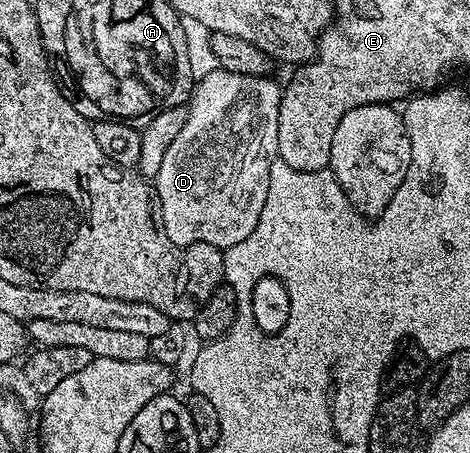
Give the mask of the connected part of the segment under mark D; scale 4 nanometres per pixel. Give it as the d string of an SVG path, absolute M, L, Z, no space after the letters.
M219 69L195 84L187 104L186 125L182 125L182 133L174 137L170 149L166 149L162 169L158 169L154 180L164 232L176 247L205 243L227 249L238 245L238 241L246 241L246 237L254 233L258 217L262 217L262 205L266 205L266 189L270 189L270 165L278 157L278 109L282 87L274 80L267 75L250 77Z

